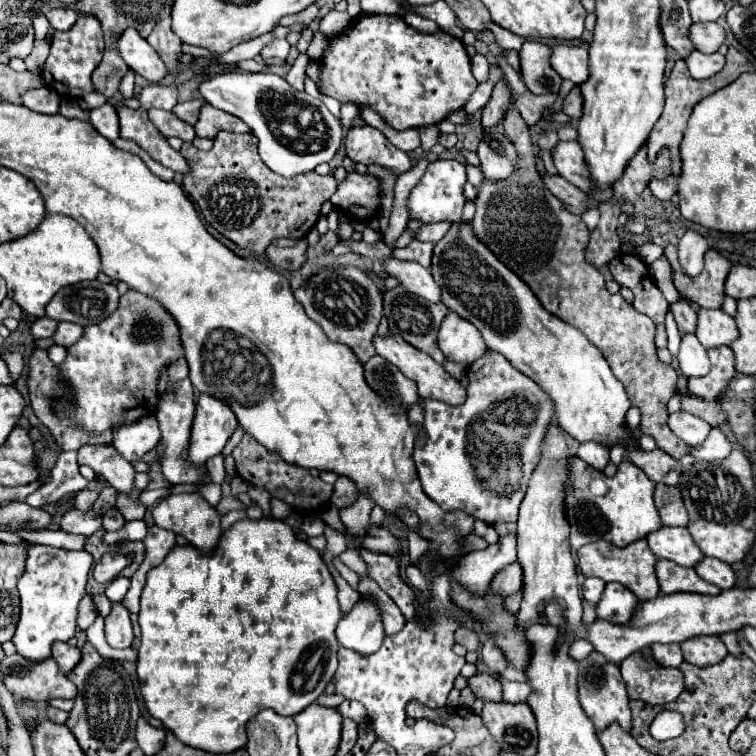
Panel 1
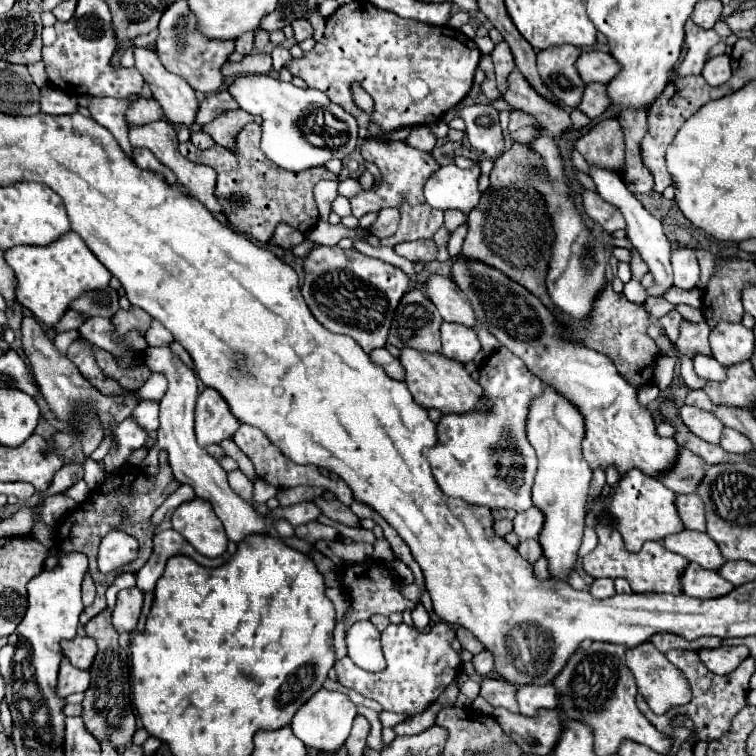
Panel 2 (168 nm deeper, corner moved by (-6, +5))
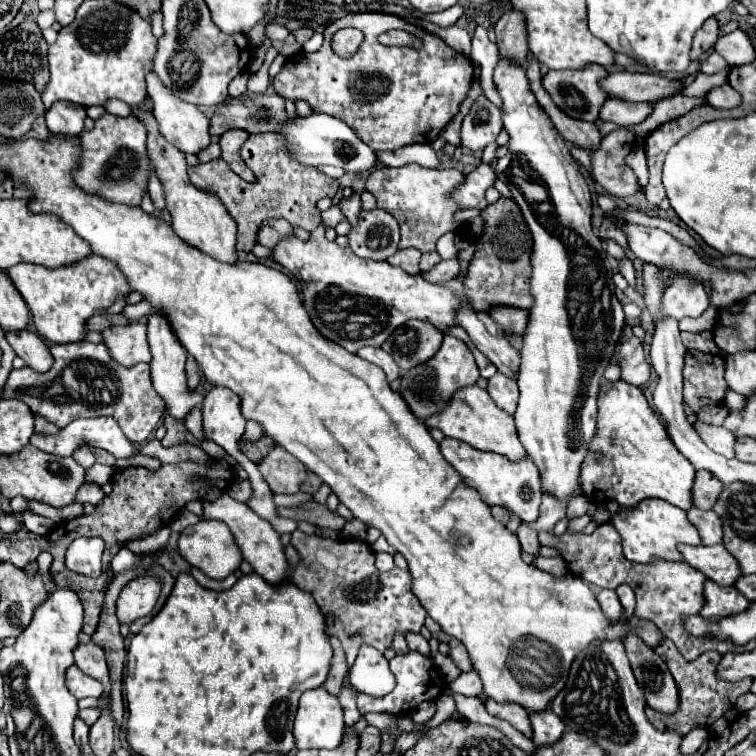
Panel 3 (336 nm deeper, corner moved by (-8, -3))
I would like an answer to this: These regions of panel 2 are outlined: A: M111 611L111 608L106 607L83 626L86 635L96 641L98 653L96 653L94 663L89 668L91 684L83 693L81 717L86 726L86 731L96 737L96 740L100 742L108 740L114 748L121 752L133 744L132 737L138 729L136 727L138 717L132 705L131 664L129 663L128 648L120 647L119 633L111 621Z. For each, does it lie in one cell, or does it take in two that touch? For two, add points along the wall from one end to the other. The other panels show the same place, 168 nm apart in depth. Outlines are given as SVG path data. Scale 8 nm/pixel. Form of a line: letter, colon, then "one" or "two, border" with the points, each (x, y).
A: one

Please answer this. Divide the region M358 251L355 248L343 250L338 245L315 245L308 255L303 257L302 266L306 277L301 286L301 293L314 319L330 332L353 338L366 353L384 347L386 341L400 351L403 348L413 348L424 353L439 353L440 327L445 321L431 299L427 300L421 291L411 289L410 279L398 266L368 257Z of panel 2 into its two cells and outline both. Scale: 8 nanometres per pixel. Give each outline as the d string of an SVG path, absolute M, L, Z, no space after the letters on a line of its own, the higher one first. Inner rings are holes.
M315 245L308 255L303 257L302 266L306 277L301 286L301 293L314 319L318 320L322 327L335 334L353 338L364 352L370 353L386 344L393 314L402 297L411 289L410 279L398 266L368 257L358 251L355 248L343 250L338 245Z
M410 289L393 314L388 344L400 351L413 348L424 353L439 353L443 322L431 299L427 300L417 289Z

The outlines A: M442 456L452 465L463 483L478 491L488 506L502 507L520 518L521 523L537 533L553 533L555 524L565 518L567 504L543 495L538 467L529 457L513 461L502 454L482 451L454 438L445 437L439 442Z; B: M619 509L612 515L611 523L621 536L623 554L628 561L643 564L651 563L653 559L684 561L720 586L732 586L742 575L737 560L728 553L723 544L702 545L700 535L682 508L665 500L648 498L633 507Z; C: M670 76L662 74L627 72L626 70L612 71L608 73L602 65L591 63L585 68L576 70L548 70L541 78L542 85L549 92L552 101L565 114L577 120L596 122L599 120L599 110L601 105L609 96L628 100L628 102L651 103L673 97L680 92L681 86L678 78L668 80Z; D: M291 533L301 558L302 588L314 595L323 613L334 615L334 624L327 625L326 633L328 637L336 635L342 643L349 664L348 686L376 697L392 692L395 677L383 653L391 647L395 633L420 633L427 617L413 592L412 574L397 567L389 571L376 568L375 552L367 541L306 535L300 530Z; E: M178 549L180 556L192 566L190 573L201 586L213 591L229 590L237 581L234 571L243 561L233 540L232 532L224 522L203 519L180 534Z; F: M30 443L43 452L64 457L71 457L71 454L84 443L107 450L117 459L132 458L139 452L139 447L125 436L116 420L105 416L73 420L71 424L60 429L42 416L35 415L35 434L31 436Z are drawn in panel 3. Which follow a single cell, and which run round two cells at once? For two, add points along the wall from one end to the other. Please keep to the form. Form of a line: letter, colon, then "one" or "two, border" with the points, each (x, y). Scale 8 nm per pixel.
A: two, border (542, 494), (538, 506), (538, 515), (531, 521), (523, 523)
B: two, border (700, 544), (681, 544), (678, 547), (678, 551), (683, 560)
C: two, border (608, 73), (598, 81), (598, 84), (609, 95)
D: two, border (382, 653), (373, 645), (364, 643), (358, 649), (350, 667)
E: two, border (192, 567), (199, 568), (209, 577), (215, 579), (222, 579), (229, 573), (232, 574)
F: two, border (61, 429), (58, 433), (54, 434), (35, 433)

